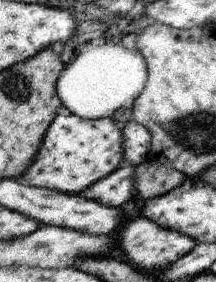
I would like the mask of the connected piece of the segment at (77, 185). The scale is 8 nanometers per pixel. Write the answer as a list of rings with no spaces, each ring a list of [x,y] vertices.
[[[63,113],[53,119],[37,151],[37,157],[33,159],[33,165],[29,165],[27,171],[17,177],[17,181],[29,187],[51,189],[65,195],[79,195],[99,179],[105,179],[113,173],[113,169],[121,161],[121,149],[123,133],[119,133],[113,119],[87,121],[77,115]]]

